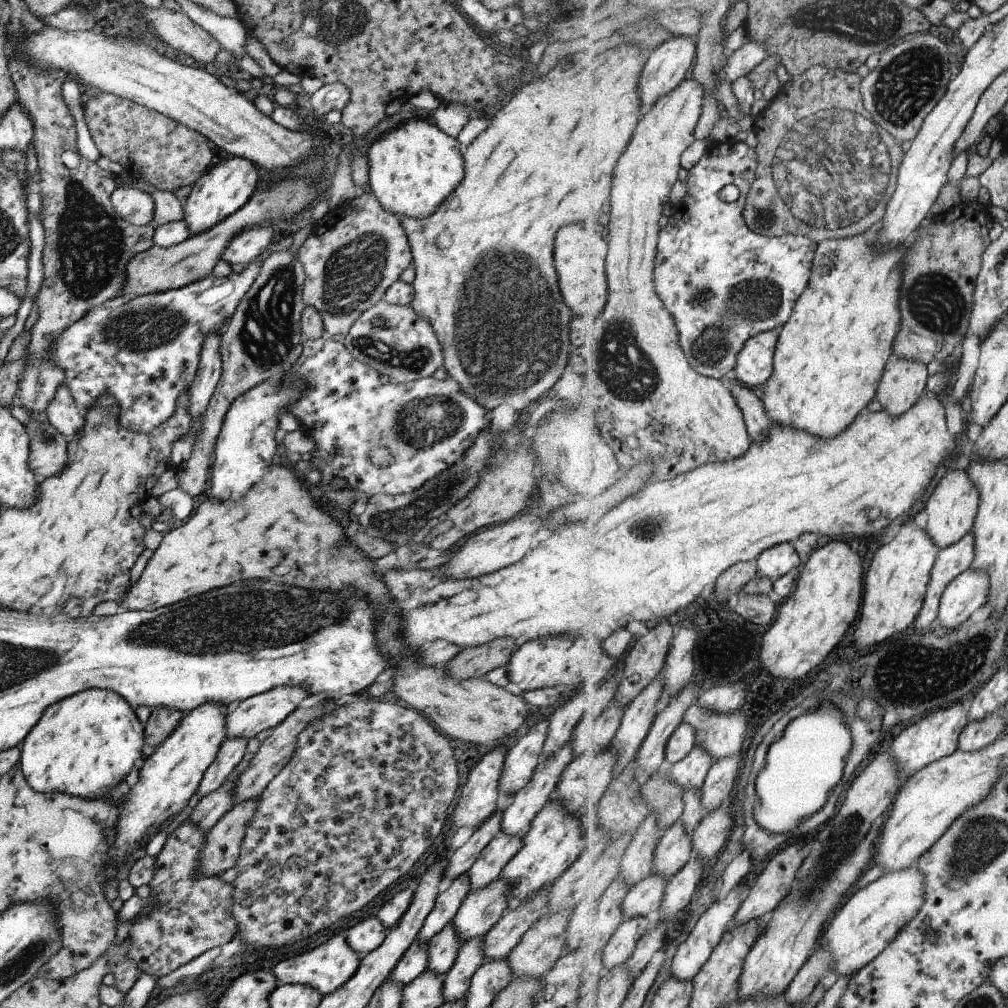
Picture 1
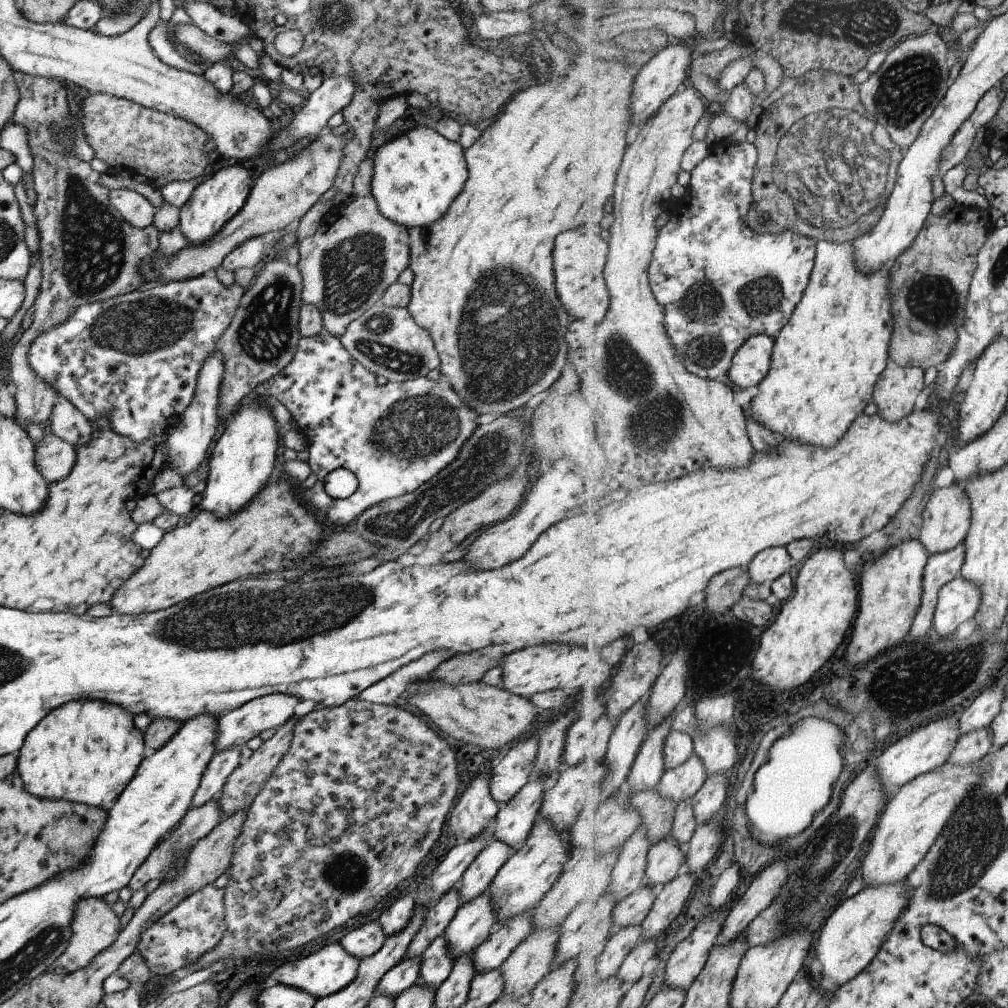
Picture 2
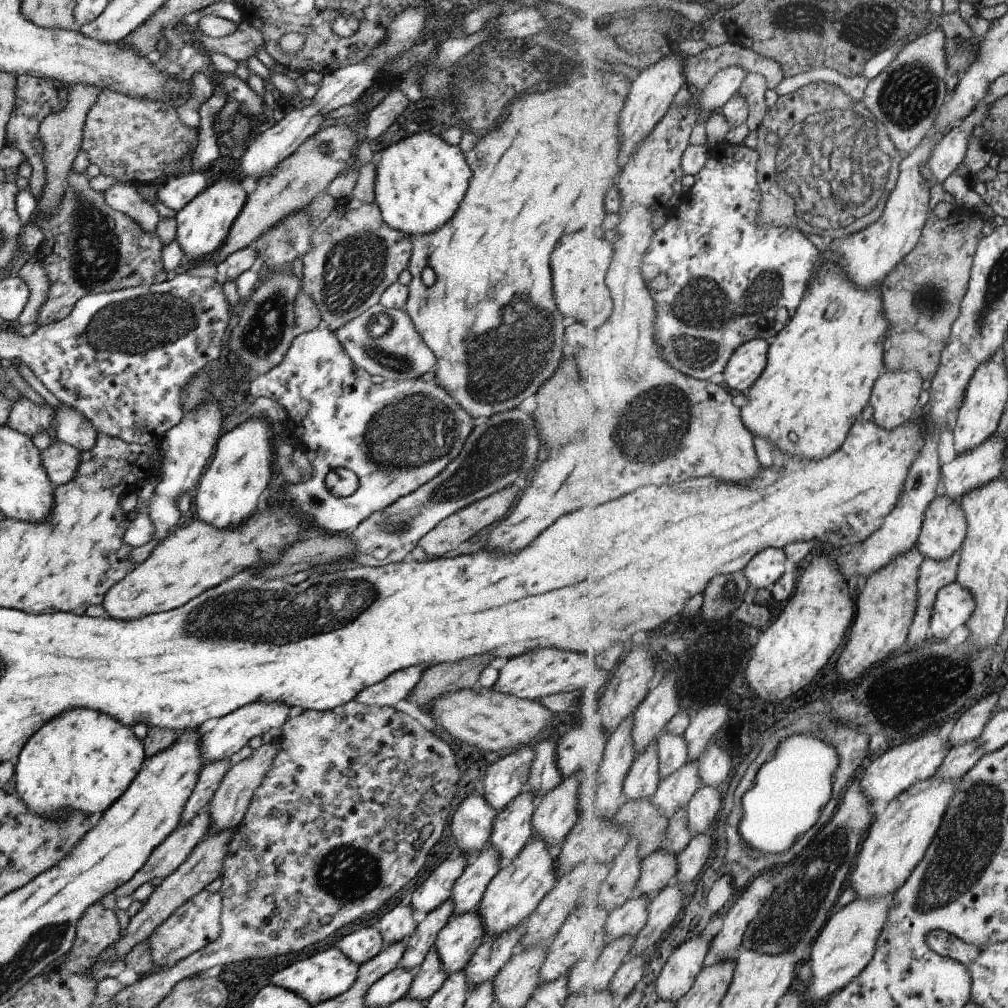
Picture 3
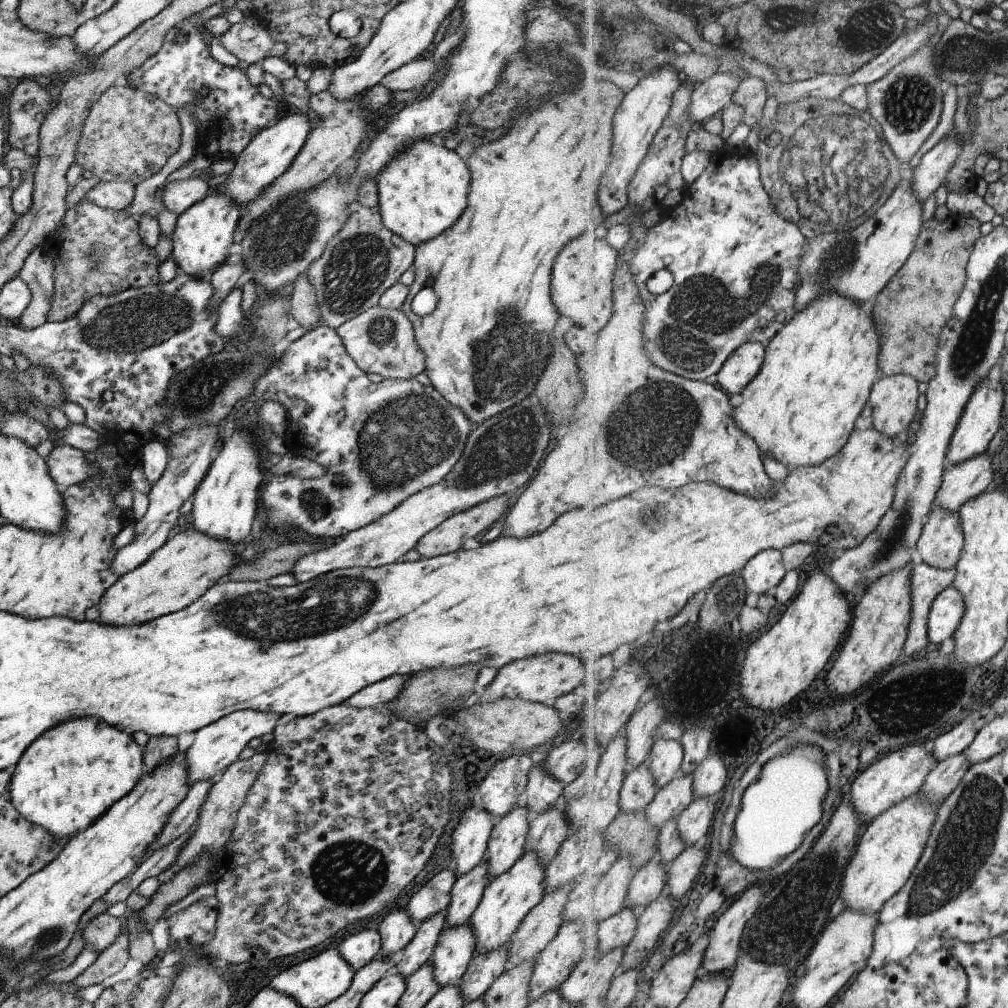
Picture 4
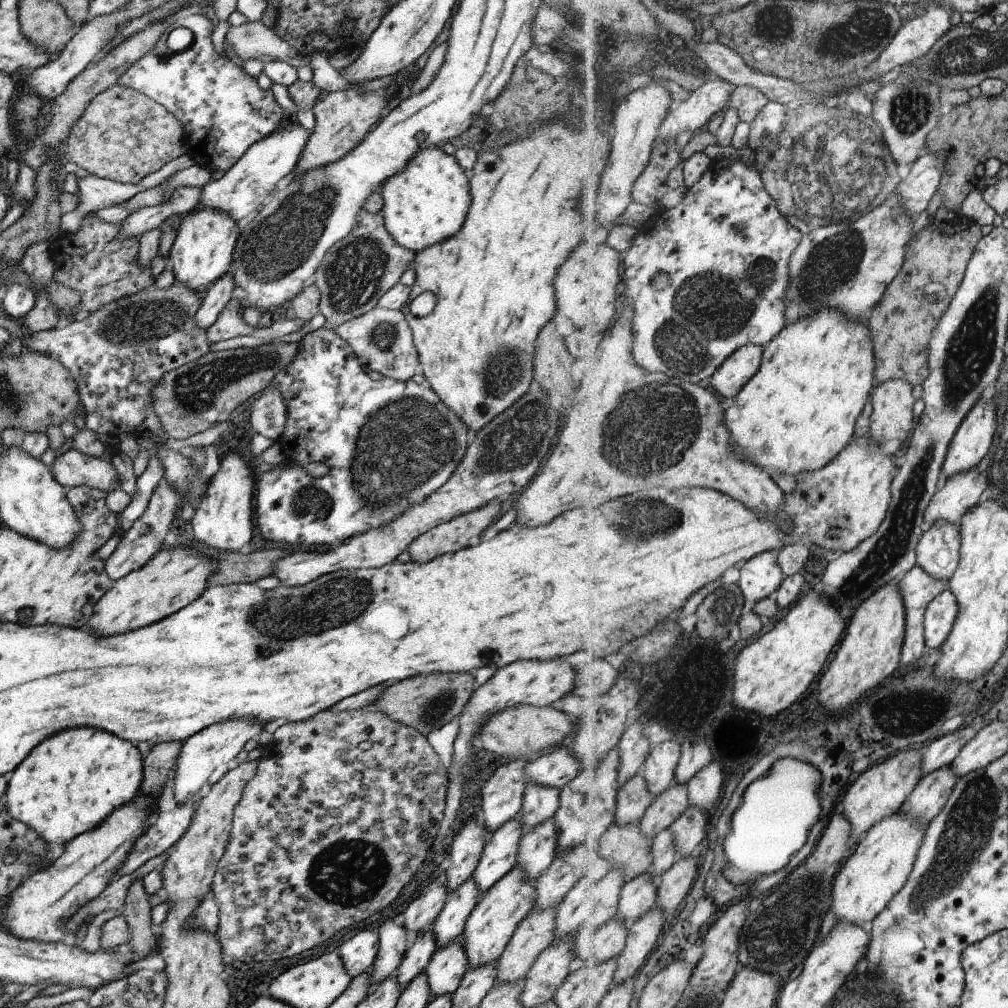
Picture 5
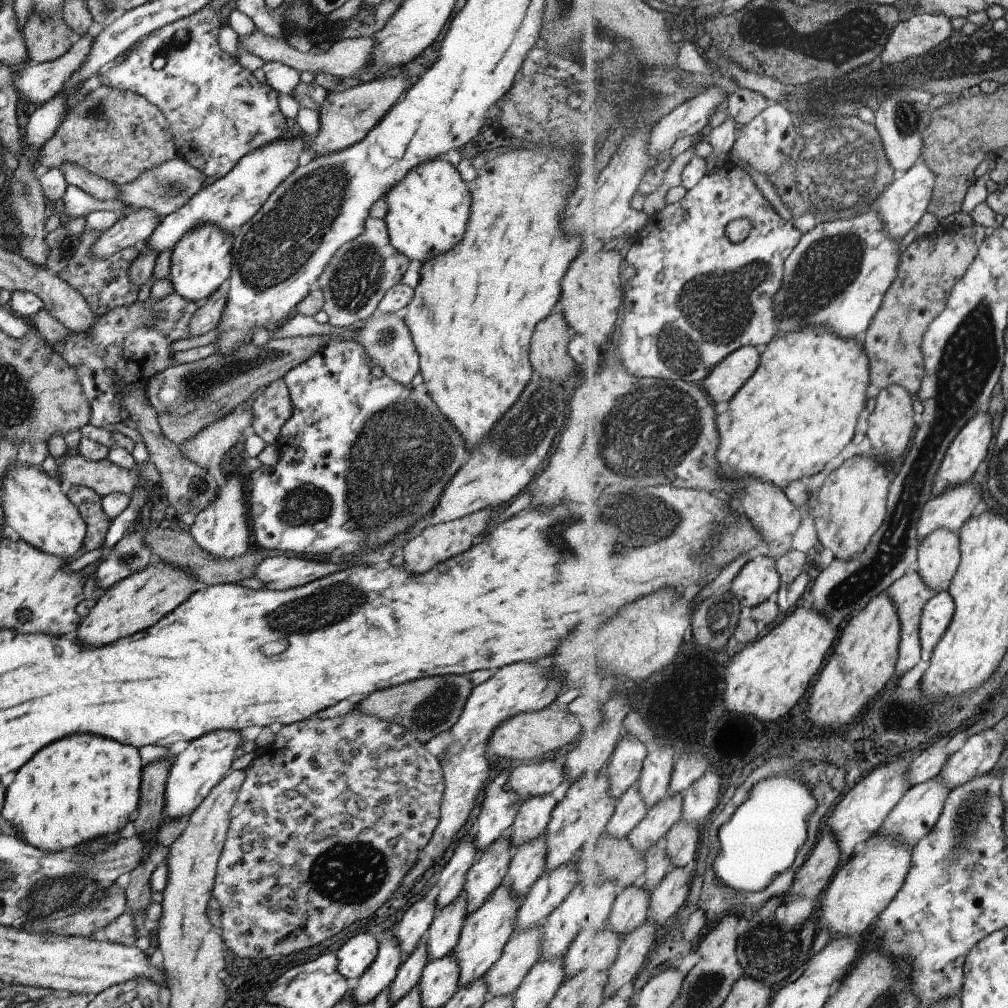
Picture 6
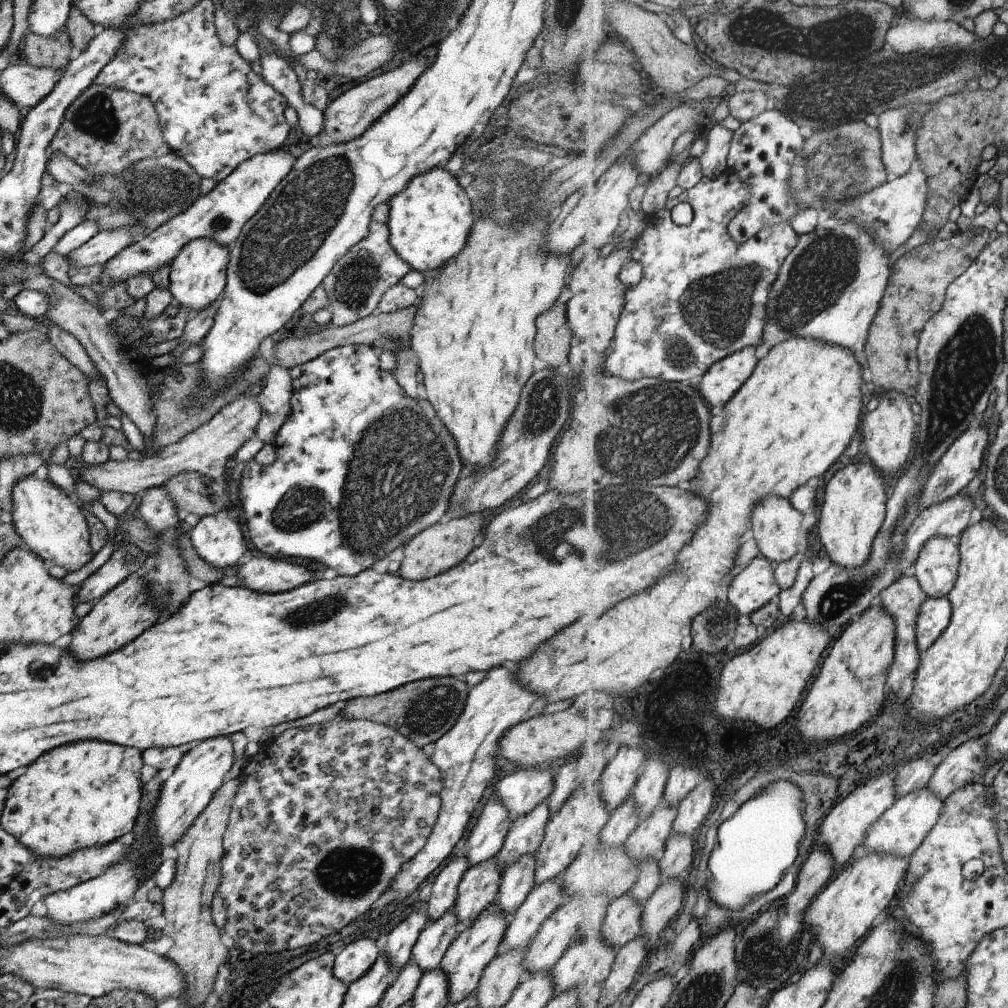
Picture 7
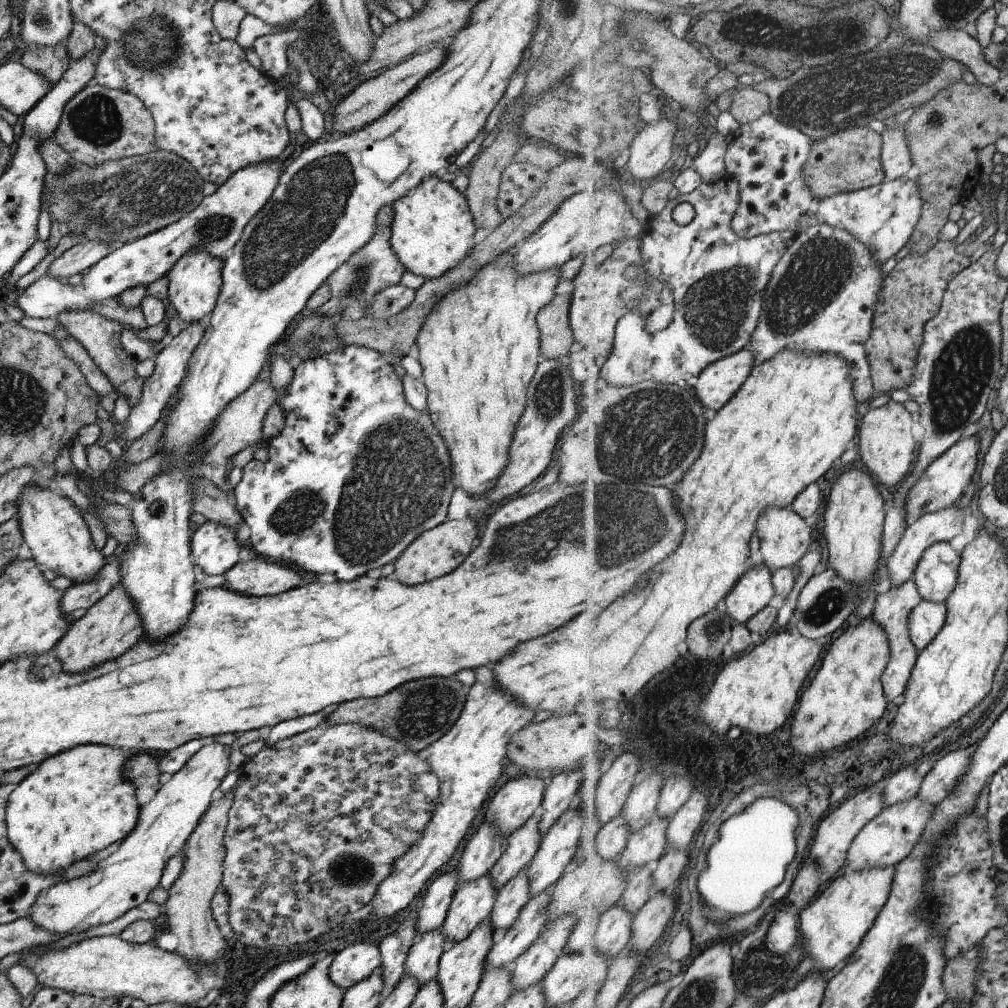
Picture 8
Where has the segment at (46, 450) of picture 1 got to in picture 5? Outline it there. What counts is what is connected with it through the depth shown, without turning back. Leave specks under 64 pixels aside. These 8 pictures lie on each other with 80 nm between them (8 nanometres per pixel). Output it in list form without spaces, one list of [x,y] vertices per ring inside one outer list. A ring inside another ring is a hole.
[[[69,445],[56,453],[49,469],[52,477],[67,490],[85,485],[111,492],[120,486],[110,461],[83,454]]]

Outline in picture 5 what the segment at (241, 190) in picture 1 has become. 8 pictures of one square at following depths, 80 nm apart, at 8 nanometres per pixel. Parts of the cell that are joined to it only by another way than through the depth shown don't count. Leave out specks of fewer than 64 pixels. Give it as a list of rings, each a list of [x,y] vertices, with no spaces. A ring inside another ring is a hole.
[[[199,207],[180,218],[175,239],[168,251],[170,269],[174,280],[187,288],[203,293],[209,283],[229,272],[232,254],[239,231],[236,222],[223,211]]]

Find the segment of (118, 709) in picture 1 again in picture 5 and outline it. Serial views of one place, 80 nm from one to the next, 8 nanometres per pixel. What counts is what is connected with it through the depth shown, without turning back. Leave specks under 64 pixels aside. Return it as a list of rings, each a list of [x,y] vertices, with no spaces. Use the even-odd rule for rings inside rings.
[[[67,728],[45,738],[29,756],[25,756],[8,775],[3,796],[11,818],[32,828],[47,844],[68,843],[75,836],[95,828],[111,810],[128,803],[140,790],[142,757],[139,749],[127,740],[117,738],[98,728]]]

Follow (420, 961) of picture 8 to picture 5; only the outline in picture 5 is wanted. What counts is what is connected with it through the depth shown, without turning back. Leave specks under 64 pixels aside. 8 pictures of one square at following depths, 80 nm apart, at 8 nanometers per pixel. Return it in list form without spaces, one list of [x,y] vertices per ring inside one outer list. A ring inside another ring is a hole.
[[[473,877],[465,879],[447,893],[443,908],[430,926],[436,940],[436,948],[461,936],[465,921],[478,899],[478,888]]]

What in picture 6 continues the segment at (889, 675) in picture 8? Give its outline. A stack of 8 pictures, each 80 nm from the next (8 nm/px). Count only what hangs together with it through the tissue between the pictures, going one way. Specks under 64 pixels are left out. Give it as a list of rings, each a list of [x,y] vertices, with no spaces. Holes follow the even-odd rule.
[[[912,569],[905,576],[897,579],[888,588],[888,593],[892,596],[902,620],[902,641],[900,644],[900,659],[897,663],[894,677],[901,678],[911,668],[915,668],[921,660],[921,652],[923,652],[923,642],[921,636],[921,621],[924,616],[924,608],[928,602],[938,593],[926,580],[918,573],[916,569]]]

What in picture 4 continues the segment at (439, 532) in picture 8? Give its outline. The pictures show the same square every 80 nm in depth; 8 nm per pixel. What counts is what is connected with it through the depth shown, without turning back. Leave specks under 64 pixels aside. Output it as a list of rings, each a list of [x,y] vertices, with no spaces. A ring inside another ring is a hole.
[[[509,495],[493,497],[449,516],[421,536],[415,550],[423,559],[458,551],[465,538],[473,538],[481,530],[496,524],[506,512],[508,498]]]

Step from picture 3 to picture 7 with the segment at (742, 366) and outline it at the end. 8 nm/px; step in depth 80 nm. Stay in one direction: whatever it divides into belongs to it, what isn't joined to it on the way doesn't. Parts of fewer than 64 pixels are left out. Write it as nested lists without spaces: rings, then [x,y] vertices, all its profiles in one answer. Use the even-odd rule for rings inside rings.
[[[756,347],[744,348],[716,362],[695,385],[709,407],[724,407],[751,378],[759,363]]]

